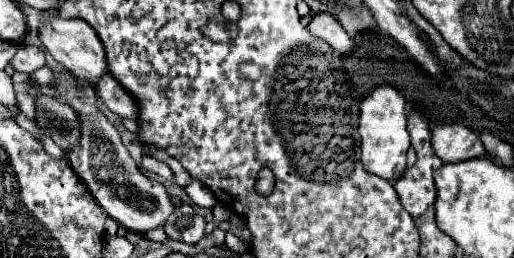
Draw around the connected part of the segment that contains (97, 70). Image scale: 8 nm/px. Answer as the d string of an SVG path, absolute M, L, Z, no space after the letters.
M60 16L46 18L38 26L38 38L58 64L62 64L66 70L70 70L80 80L88 80L88 82L96 84L100 80L100 76L108 72L102 42L96 36L96 32L92 30L92 26L82 20L64 20Z

